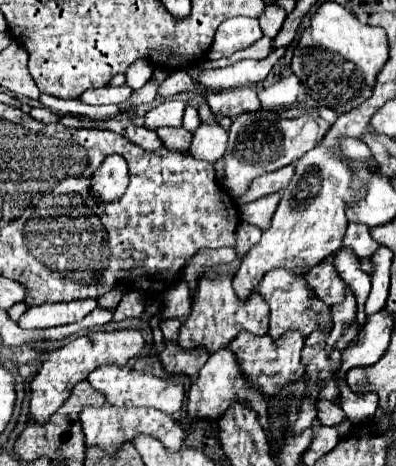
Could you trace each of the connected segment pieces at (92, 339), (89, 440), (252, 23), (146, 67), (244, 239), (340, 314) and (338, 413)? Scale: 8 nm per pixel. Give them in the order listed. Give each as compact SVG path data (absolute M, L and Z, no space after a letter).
M123 328L123 330L111 330L111 332L89 330L77 336L75 340L67 342L65 346L49 352L49 358L41 364L41 370L31 382L31 416L41 424L47 422L47 418L51 418L51 414L71 396L73 386L85 380L91 370L103 364L111 364L111 362L123 366L127 364L129 358L141 352L143 344L145 340L139 328Z
M103 404L99 408L95 406L85 406L81 410L81 426L83 426L83 434L85 434L85 444L87 446L101 446L105 450L117 450L123 442L133 440L135 434L143 432L143 434L151 434L157 440L163 442L165 448L179 450L187 430L181 426L179 420L171 418L169 414L161 414L161 410L153 410L153 408L119 408L119 406L109 406Z
M244 16L233 17L222 22L215 33L213 48L207 53L210 60L229 57L239 50L253 46L263 38L257 18Z
M147 60L135 62L133 66L129 66L129 70L125 74L127 76L125 84L129 84L131 90L139 90L151 80L151 74L153 74L153 64L149 64Z
M239 222L237 232L235 232L235 252L239 258L243 258L243 254L255 246L261 238L261 230L257 226L251 226L247 222Z
M349 287L346 288L346 297L341 304L333 306L333 330L327 338L327 348L333 348L335 342L339 340L341 334L345 334L345 326L351 326L351 322L356 319L356 300Z
M317 402L317 418L321 420L321 424L337 426L339 422L345 420L345 412L333 402Z

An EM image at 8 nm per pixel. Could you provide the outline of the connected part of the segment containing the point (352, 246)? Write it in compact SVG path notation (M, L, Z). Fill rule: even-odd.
M349 223L343 248L349 248L361 260L367 260L379 248L379 244L371 238L369 227L359 223Z

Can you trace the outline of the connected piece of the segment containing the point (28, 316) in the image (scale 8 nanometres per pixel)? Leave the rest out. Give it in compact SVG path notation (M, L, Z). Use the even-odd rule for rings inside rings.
M95 298L71 300L63 304L41 304L29 308L17 322L21 328L51 328L85 318L97 306Z

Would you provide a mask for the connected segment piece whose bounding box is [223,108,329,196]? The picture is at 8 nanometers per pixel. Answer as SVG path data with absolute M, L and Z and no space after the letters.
M259 110L249 112L233 120L229 130L229 150L223 156L225 160L225 186L231 196L241 196L253 178L279 170L287 164L295 164L305 152L315 148L325 132L329 130L329 124L323 118L313 116L299 116L295 120L285 120L279 114L271 110Z

